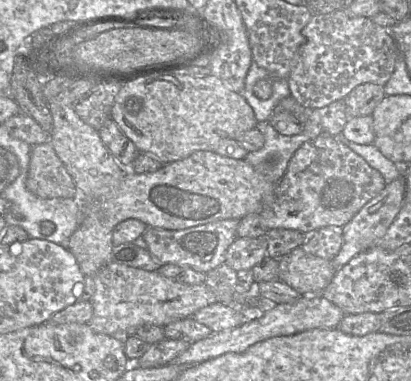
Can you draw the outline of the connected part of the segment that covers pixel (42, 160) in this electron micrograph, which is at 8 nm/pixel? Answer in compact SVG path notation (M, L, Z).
M50 141L32 147L26 187L44 199L78 197L75 182Z

